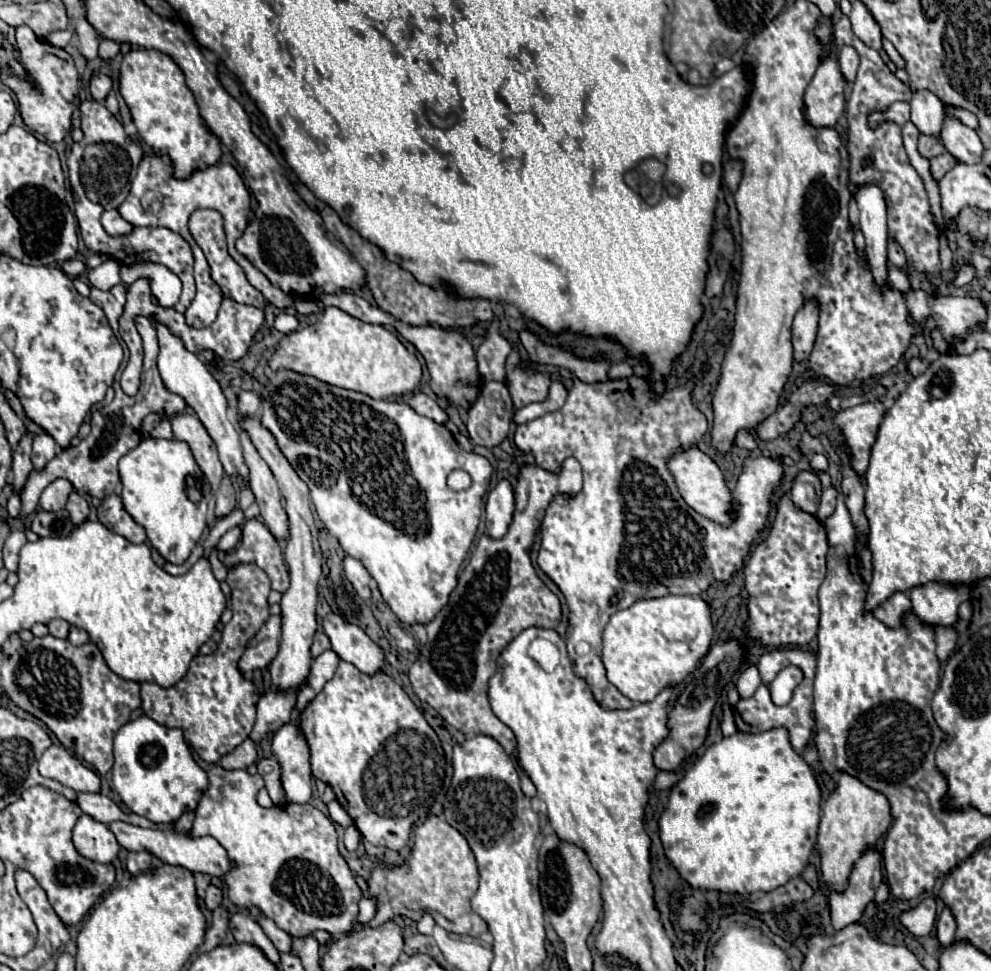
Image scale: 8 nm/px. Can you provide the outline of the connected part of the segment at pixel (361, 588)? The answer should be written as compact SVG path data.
M346 556L344 558L344 572L346 572L346 578L352 582L354 590L358 592L358 596L364 600L370 600L370 586L368 586L370 574L362 566L362 562L352 558L352 556Z

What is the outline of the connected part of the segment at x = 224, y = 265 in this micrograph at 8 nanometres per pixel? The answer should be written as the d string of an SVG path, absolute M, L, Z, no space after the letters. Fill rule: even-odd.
M196 210L192 216L190 216L190 232L196 240L196 244L202 248L202 252L206 254L208 258L208 264L212 268L212 278L214 282L220 286L222 294L240 302L240 304L252 304L256 308L264 308L266 302L264 302L264 296L254 288L250 286L250 282L244 278L244 272L240 270L240 266L230 258L228 250L226 250L226 242L224 242L224 228L222 228L222 216L216 212L216 210Z

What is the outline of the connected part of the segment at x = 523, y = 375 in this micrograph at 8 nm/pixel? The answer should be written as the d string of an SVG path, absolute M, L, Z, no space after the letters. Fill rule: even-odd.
M514 348L506 362L506 372L508 372L506 386L510 390L514 406L522 408L530 402L542 402L542 398L548 396L550 378L538 374L536 370L520 370L518 364L520 364L520 354L518 348Z

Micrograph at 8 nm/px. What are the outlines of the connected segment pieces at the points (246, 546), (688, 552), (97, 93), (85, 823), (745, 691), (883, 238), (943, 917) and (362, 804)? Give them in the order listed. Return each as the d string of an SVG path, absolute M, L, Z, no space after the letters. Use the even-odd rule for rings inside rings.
M246 520L242 528L242 540L238 548L224 558L224 566L230 568L238 562L256 562L272 580L272 588L284 592L288 588L288 568L282 558L282 550L270 530L258 520Z
M642 380L642 396L632 396L630 390L612 390L612 384L610 382L596 382L596 384L588 384L586 386L586 394L578 394L578 396L572 396L568 398L568 402L554 414L550 416L544 416L544 418L536 418L528 424L520 424L516 428L516 434L514 434L514 442L520 450L524 452L532 452L534 458L536 458L536 464L538 466L544 466L546 470L558 470L560 464L564 462L564 458L568 456L574 456L580 466L582 466L582 474L584 474L584 488L582 492L576 496L576 498L558 498L556 502L550 504L550 508L546 510L546 516L542 520L542 526L540 526L540 550L538 550L538 566L540 570L560 588L560 592L564 594L566 598L566 604L568 604L568 610L570 610L570 618L568 618L568 628L566 628L566 636L564 636L564 642L566 642L566 648L568 648L568 656L572 660L572 668L574 668L574 674L580 676L588 688L592 690L596 702L602 706L602 708L608 708L608 710L624 710L624 708L632 708L632 700L624 698L618 688L614 684L608 682L606 678L606 668L602 664L602 630L606 626L606 622L610 620L610 616L618 610L626 610L630 608L636 600L644 600L644 598L660 598L660 596L666 596L666 594L690 594L690 596L698 596L698 594L704 594L714 582L724 582L728 584L730 578L744 568L744 560L748 558L750 554L750 548L754 544L754 540L758 538L758 534L764 530L766 522L768 522L768 514L770 514L770 506L772 506L772 494L780 488L782 480L784 480L784 468L780 466L778 460L772 460L772 458L764 458L764 456L750 456L744 460L742 464L742 472L738 476L738 502L740 502L740 514L738 514L738 520L732 524L732 526L720 526L720 524L714 524L710 522L708 518L700 516L698 512L694 512L686 502L684 498L680 496L678 492L678 486L674 482L674 476L672 472L666 468L666 462L678 454L680 450L686 450L694 444L698 444L698 440L706 434L708 430L708 422L704 418L702 412L698 412L692 404L692 384L686 384L686 386L680 386L672 392L666 392L664 396L660 396L658 400L652 398L650 390L648 390L648 382Z
M94 74L92 76L92 80L90 80L90 92L92 92L94 100L102 102L108 96L110 88L112 88L112 80L106 74Z
M86 814L80 816L74 826L74 846L82 856L100 864L110 864L120 850L120 844L108 826Z
M756 666L744 668L744 670L740 672L738 682L736 682L736 690L738 690L740 698L750 698L750 696L756 692L758 686L760 686L760 676L758 676L758 672L756 672Z
M860 186L856 190L856 204L860 210L860 228L866 238L866 260L878 288L888 284L888 228L886 228L886 206L878 186Z
M948 906L942 910L936 928L938 928L938 940L940 940L940 944L942 944L942 946L952 944L954 932L956 932L956 920L954 920L954 916L952 916L952 912L950 912Z
M340 660L334 678L302 712L300 728L310 744L312 776L332 786L336 800L350 814L360 834L374 846L402 850L410 840L414 822L432 808L446 772L442 744L410 696L388 674L368 676L354 664Z

